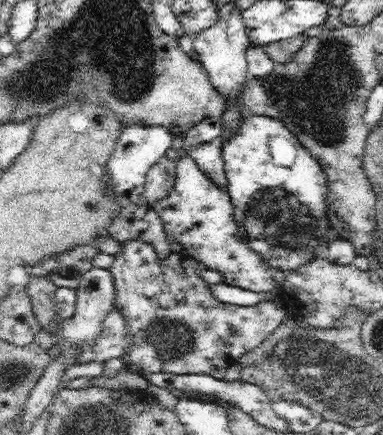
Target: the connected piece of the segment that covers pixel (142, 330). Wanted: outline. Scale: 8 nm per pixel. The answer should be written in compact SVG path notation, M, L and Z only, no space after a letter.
M141 240L120 242L120 252L114 256L109 271L115 284L115 307L124 317L125 327L132 344L121 359L125 365L137 368L138 372L156 374L209 374L222 380L226 369L236 364L238 358L260 346L269 334L282 324L290 313L282 300L267 300L254 306L238 306L220 302L212 294L208 284L200 274L202 264L190 256L182 256L172 251L160 261L154 247Z

